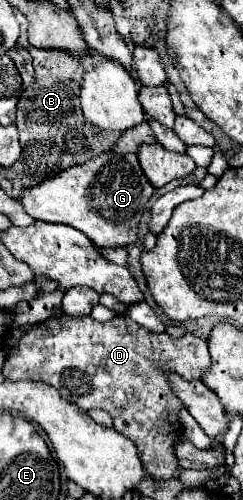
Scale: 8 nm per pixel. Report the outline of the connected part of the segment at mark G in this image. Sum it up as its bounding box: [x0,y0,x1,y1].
[17,151,155,247]

